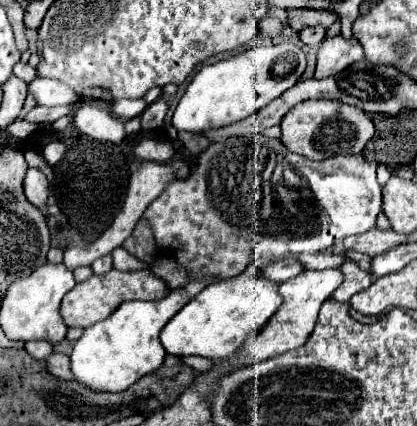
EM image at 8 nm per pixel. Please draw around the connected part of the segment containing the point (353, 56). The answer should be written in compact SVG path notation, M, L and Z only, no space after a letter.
M342 35L328 37L320 45L318 51L318 63L316 63L316 77L332 77L340 71L344 71L348 65L360 61L364 57L362 45L358 41L348 41Z

